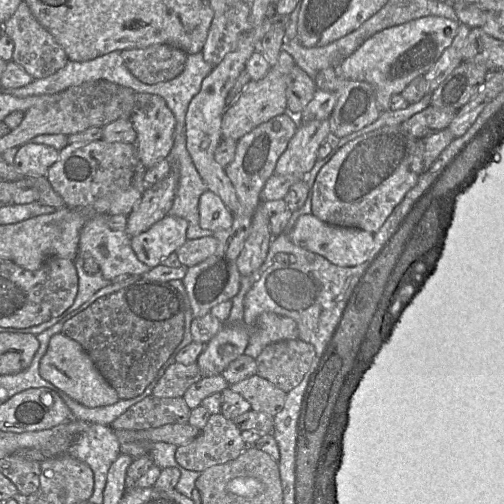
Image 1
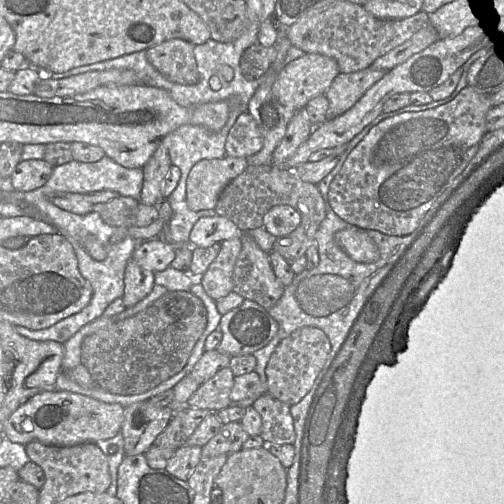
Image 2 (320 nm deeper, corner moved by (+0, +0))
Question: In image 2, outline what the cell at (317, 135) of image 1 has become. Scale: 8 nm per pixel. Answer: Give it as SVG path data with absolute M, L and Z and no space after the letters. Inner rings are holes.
M371 66L352 73L340 73L325 93L328 99L328 119L350 110L387 71Z

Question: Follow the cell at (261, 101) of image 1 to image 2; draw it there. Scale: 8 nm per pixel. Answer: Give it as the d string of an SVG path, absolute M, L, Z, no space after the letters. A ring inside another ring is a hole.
M306 53L278 73L273 94L282 105L298 111L312 98L324 95L338 74L340 70L335 59Z

